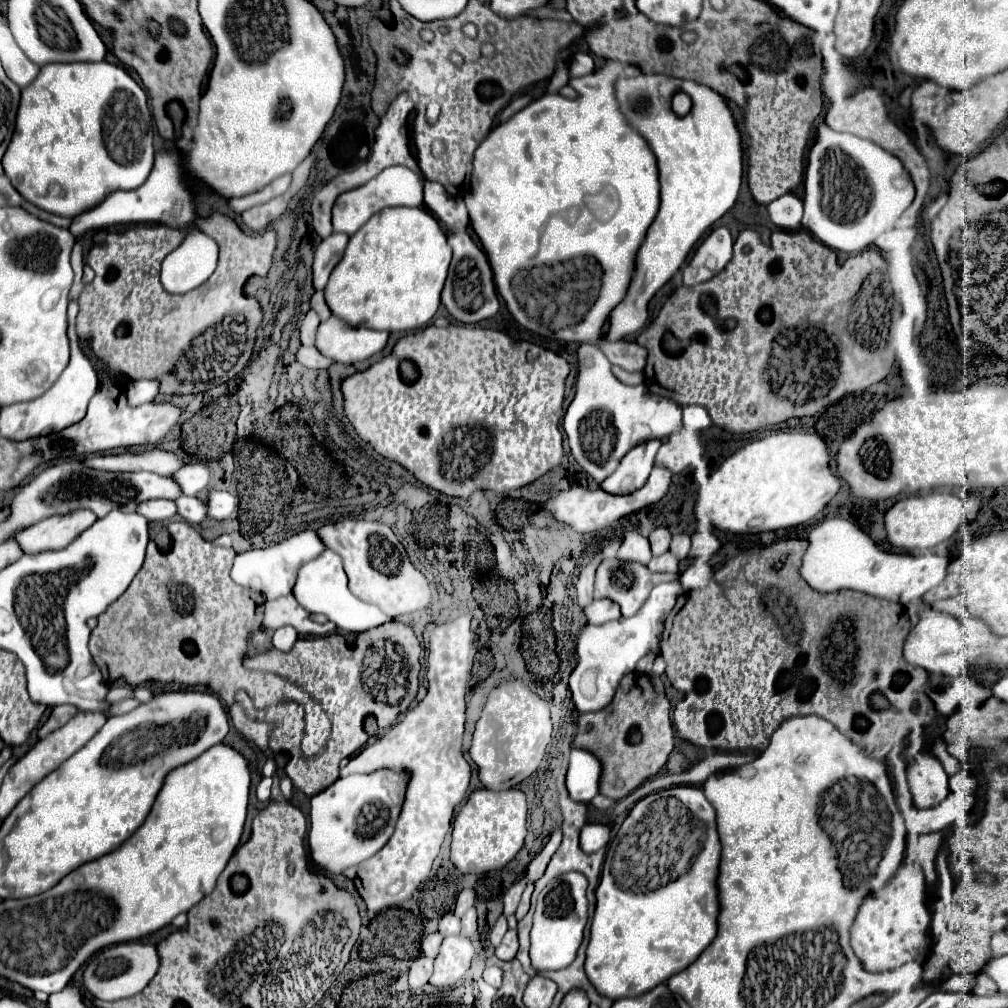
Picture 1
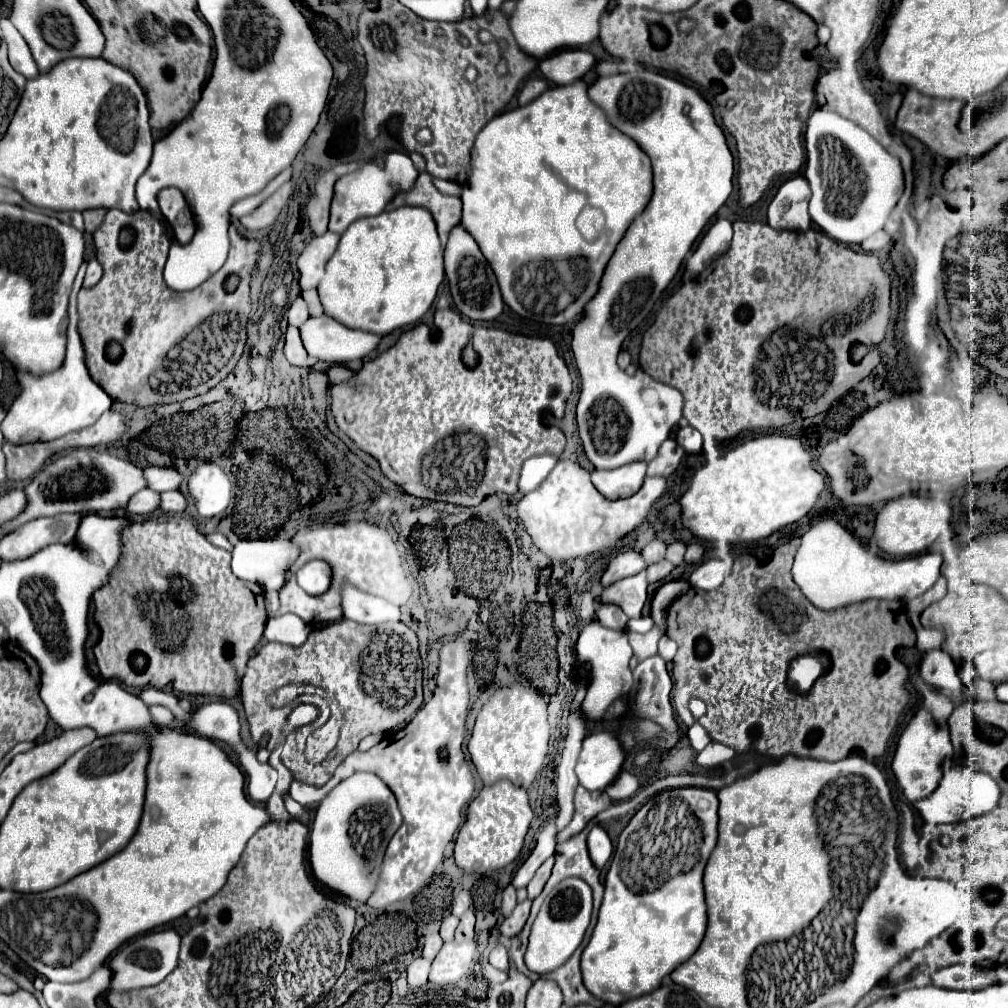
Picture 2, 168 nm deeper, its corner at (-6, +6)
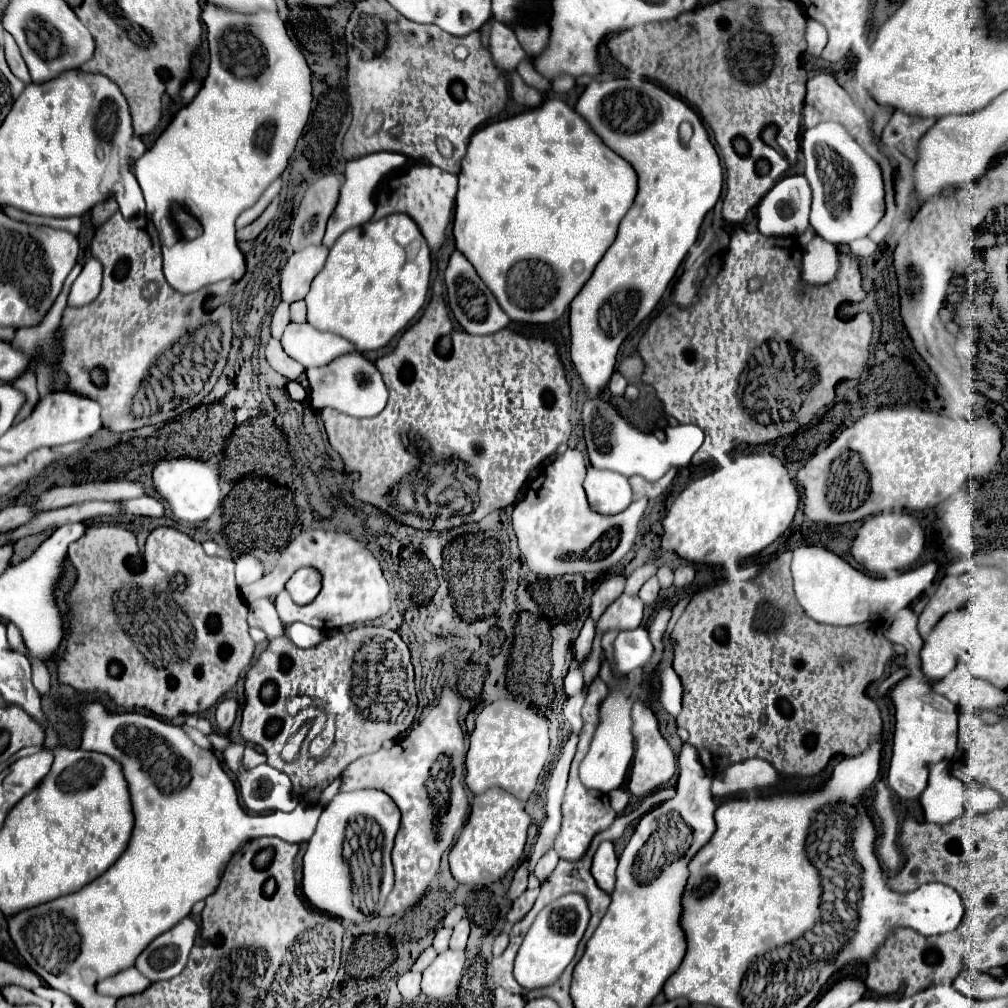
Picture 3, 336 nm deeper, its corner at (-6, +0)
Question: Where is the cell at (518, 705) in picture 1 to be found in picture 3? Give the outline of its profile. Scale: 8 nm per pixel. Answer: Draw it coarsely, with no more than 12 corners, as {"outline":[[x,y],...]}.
{"outline":[[515,698],[477,716],[465,782],[527,800],[547,720]]}

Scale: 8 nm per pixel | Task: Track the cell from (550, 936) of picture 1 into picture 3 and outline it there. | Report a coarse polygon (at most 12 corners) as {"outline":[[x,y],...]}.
{"outline":[[569,892],[545,906],[515,958],[527,990],[553,984],[591,912]]}

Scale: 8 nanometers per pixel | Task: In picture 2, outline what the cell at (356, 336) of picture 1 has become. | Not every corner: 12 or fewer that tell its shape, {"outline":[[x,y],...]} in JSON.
{"outline":[[329,316],[301,324],[309,356],[361,360],[381,336],[349,330]]}

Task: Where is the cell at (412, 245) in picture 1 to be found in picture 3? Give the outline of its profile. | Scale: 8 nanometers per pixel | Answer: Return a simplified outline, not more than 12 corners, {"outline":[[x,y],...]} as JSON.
{"outline":[[409,216],[347,230],[307,322],[383,348],[423,308],[431,250]]}

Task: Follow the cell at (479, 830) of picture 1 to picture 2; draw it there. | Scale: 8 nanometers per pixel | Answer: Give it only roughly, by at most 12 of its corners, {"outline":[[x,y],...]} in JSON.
{"outline":[[509,780],[467,808],[455,864],[485,874],[511,864],[533,810]]}

